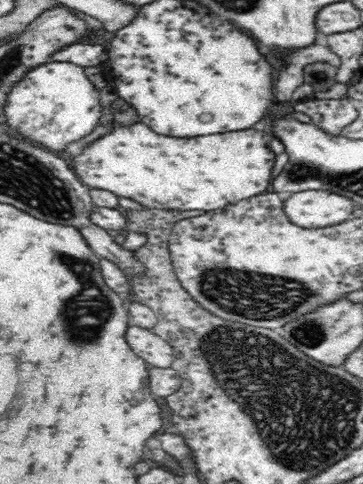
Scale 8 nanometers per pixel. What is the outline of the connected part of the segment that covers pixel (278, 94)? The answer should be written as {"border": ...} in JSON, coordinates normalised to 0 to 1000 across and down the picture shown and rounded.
{"border":[[[860,91],[848,99],[815,99],[793,103],[793,112],[771,112],[771,157],[760,174],[755,198],[763,209],[788,211],[802,207],[815,190],[815,178],[837,174],[835,143],[848,132],[898,128],[931,143],[939,136],[937,118],[895,93]]]}

